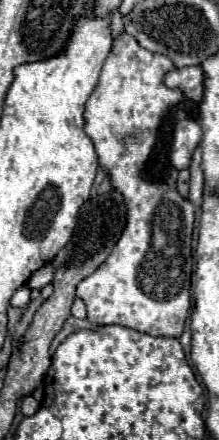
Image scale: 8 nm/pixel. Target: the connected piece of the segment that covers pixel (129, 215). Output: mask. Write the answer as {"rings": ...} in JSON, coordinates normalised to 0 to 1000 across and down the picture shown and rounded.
{"rings":[[[557,73],[521,95],[511,95],[511,114],[475,141],[475,155],[466,155],[466,168],[457,168],[457,186],[447,195],[429,200],[402,236],[393,236],[393,255],[384,255],[384,268],[393,268],[393,305],[411,309],[411,318],[429,323],[429,336],[438,336],[438,350],[447,350],[447,368],[466,377],[466,386],[493,395],[511,423],[557,441],[566,450],[566,464],[575,464],[575,514],[557,523],[557,536],[539,541],[530,559],[511,564],[502,582],[484,586],[484,595],[457,600],[457,609],[438,618],[420,618],[402,632],[365,636],[356,650],[347,650],[347,668],[393,686],[393,700],[402,700],[402,727],[420,736],[447,736],[447,741],[475,741],[475,736],[548,736],[548,741],[584,741],[584,745],[612,745],[612,750],[648,750],[667,759],[703,759],[703,764],[795,764],[795,768],[822,768],[822,759],[840,755],[840,736],[849,736],[849,723],[858,723],[858,709],[868,709],[868,623],[877,623],[877,523],[886,523],[886,468],[858,450],[831,450],[831,441],[804,432],[804,427],[776,427],[758,414],[703,414],[676,405],[658,377],[667,377],[667,364],[685,359],[694,350],[694,336],[712,327],[712,305],[721,305],[721,286],[731,277],[749,273],[749,264],[767,259],[776,241],[804,241],[840,214],[822,205],[795,205],[795,200],[767,200],[749,191],[749,173],[758,164],[795,159],[795,141],[749,127],[749,123],[721,123],[721,118],[685,118],[648,105],[630,105],[621,86],[584,73]]]}

